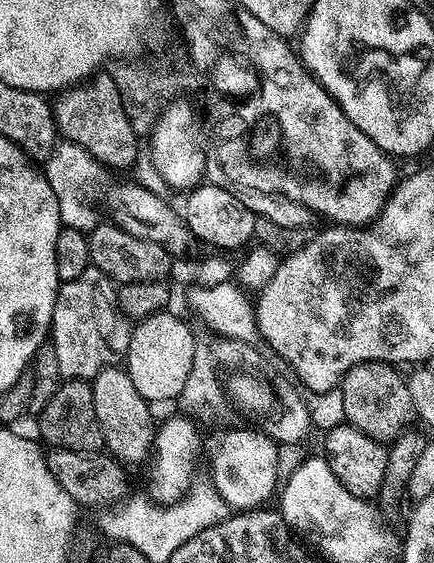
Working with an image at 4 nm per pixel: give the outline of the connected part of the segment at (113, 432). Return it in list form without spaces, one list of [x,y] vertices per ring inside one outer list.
[[[108,365],[91,382],[94,395],[94,415],[98,415],[98,427],[102,427],[104,449],[117,461],[131,467],[147,458],[156,439],[157,422],[152,422],[153,406],[138,393],[127,368]]]

